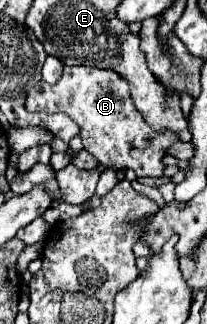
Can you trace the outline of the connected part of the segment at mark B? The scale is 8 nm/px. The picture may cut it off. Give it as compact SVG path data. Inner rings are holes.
M64 66L62 78L56 84L38 82L26 96L26 110L30 112L66 112L78 126L84 150L88 150L100 164L120 170L132 168L138 178L152 176L164 178L166 150L178 142L170 130L158 134L146 126L142 114L138 114L134 100L130 98L130 86L114 70L100 70L88 66Z

